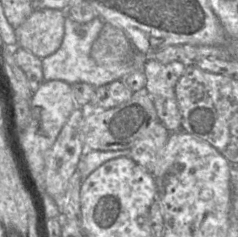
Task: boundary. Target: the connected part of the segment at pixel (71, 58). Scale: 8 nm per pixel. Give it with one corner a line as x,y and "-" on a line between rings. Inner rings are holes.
67,16
64,37
60,48
42,59
44,81
62,80
71,85
77,82
86,82
97,88
115,80
124,80
127,75
137,69
142,70
144,58
139,61
137,54
126,62
116,65
100,66
94,61
90,55
91,48
104,24
105,22
100,17
81,24

